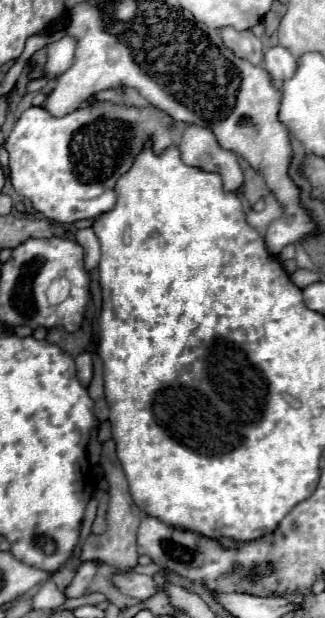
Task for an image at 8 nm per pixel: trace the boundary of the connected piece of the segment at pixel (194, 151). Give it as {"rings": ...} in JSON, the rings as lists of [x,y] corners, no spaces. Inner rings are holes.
{"rings":[[[186,125],[178,149],[184,163],[194,163],[208,173],[220,173],[226,191],[240,189],[244,177],[238,157],[232,151],[222,149],[208,127]]]}

